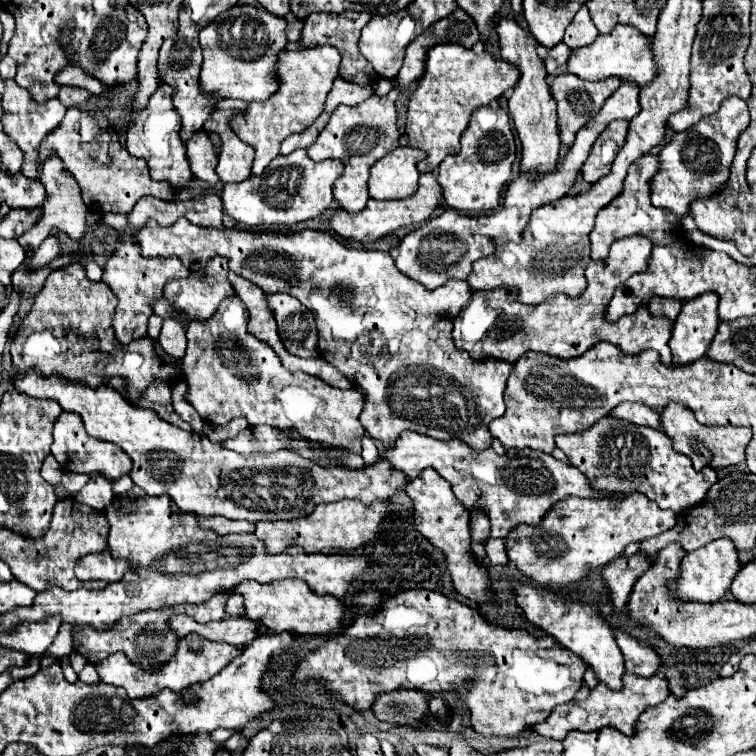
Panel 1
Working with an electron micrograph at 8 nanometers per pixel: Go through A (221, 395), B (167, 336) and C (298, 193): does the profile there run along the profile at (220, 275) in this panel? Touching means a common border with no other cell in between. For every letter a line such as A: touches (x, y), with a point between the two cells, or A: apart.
A: touches (213, 314)
B: touches (180, 321)
C: apart

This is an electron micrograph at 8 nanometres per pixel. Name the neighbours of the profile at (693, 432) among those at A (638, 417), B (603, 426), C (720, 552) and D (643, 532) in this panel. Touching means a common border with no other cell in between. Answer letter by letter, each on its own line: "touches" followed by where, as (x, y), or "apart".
A: touches (660, 419)
B: touches (685, 454)
C: apart
D: apart

